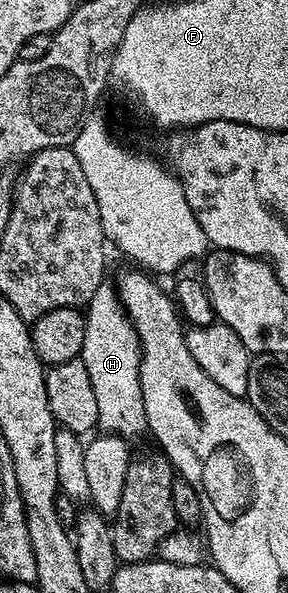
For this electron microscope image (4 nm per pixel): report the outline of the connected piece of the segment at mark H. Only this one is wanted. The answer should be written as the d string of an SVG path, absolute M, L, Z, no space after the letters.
M111 282L101 283L100 288L86 304L84 316L86 337L82 341L79 358L84 360L86 373L94 385L98 401L99 430L123 436L124 423L144 423L144 402L140 384L140 338L128 320L120 296Z

